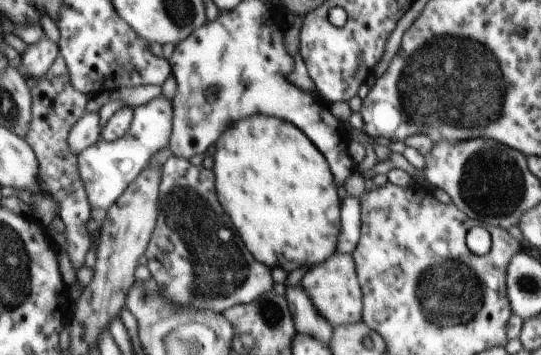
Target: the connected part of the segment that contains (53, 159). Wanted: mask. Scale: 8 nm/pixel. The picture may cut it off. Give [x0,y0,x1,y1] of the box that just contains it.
[25,56,94,271]

